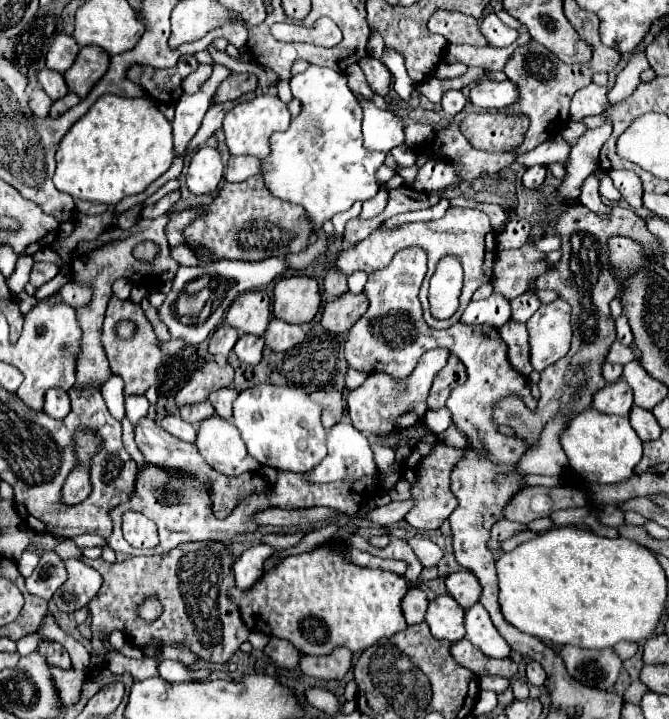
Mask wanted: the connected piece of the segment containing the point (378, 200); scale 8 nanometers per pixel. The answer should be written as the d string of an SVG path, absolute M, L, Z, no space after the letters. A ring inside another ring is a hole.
M381 186L379 194L375 194L373 198L363 202L363 210L361 210L359 218L373 218L373 216L377 216L379 212L383 212L385 204L387 204L387 190Z

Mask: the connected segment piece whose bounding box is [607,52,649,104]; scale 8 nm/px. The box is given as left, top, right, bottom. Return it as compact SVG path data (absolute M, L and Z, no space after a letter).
M635 52L631 62L617 74L617 82L615 82L613 90L607 94L609 96L609 104L625 100L641 84L639 74L643 70L647 70L647 68L649 68L649 62L647 62L645 54L643 52Z

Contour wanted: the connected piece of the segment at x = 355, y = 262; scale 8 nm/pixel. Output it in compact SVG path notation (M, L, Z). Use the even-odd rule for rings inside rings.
M449 206L447 214L441 220L431 220L431 222L417 222L417 224L403 224L395 230L375 230L369 238L365 238L363 242L355 244L349 250L343 250L339 254L339 258L335 262L331 262L331 268L339 270L345 276L351 276L353 272L367 272L373 274L375 270L381 270L385 266L389 266L391 258L395 252L399 252L401 248L407 246L419 246L427 252L429 258L429 272L427 272L427 288L421 288L419 292L419 300L423 304L423 318L431 328L449 328L455 322L459 322L465 306L471 302L473 292L491 280L493 276L493 262L497 258L497 246L495 246L495 232L489 224L489 216L481 210L473 210L473 208L459 208L459 206ZM445 254L455 254L461 258L463 270L465 270L465 280L463 280L463 292L461 292L461 304L459 310L449 318L449 320L435 320L429 312L429 302L427 302L427 290L429 290L429 278L435 272L435 264L439 262L441 256Z

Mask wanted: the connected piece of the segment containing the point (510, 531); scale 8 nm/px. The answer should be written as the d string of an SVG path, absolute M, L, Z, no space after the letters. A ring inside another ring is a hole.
M503 518L503 520L499 520L497 524L493 524L491 540L507 540L507 538L511 538L515 532L519 532L519 530L527 530L527 526Z

